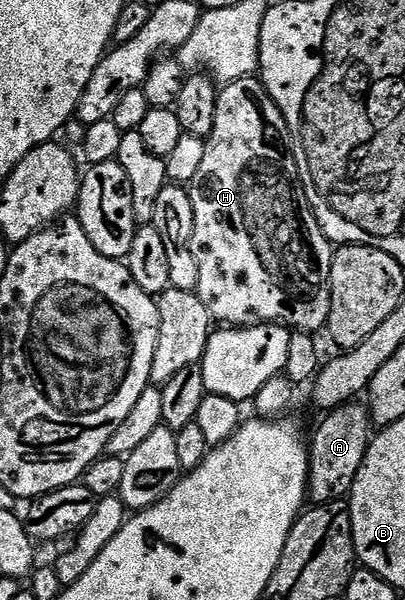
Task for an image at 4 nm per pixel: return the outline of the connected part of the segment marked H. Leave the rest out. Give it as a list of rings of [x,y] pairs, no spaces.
[[[250,77],[234,80],[220,90],[217,97],[217,117],[213,117],[213,129],[206,137],[205,157],[197,168],[197,177],[189,185],[193,201],[193,237],[191,248],[193,257],[197,257],[197,294],[209,309],[212,320],[216,324],[228,327],[256,327],[262,323],[282,323],[299,333],[319,333],[327,326],[327,318],[331,312],[331,256],[333,243],[329,238],[320,216],[309,205],[309,197],[305,193],[305,185],[301,181],[299,166],[295,160],[295,152],[291,142],[291,131],[287,127],[281,109],[268,93],[262,78]]]

